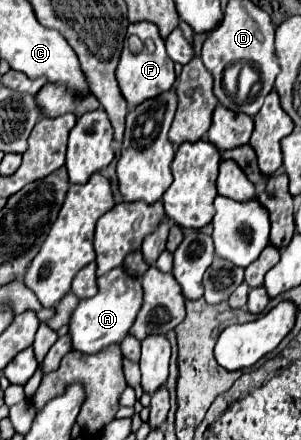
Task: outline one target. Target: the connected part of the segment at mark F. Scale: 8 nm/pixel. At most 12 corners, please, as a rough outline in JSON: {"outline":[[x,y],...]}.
{"outline":[[131,24],[117,66],[131,108],[175,84],[157,26]]}

